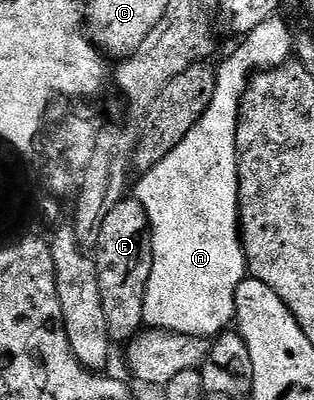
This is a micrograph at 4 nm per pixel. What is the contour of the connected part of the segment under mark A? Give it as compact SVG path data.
M274 16L263 20L263 24L251 28L251 32L244 35L238 42L241 43L222 60L221 66L216 67L215 96L211 96L211 104L207 104L207 112L203 112L203 116L199 116L195 128L191 128L191 132L187 132L187 136L183 136L183 140L179 140L179 144L175 144L175 148L171 152L167 152L167 156L163 156L163 160L159 160L159 164L155 164L150 170L144 171L140 175L141 179L138 182L136 179L135 182L135 190L137 186L135 197L138 202L143 204L143 208L149 217L149 244L153 251L153 263L151 264L151 280L147 280L147 292L143 300L143 316L145 317L145 326L154 330L170 330L187 336L203 336L212 340L228 327L225 326L228 322L230 325L235 318L235 292L247 276L245 253L241 247L241 232L237 216L237 125L239 124L239 108L245 95L245 89L249 86L249 79L254 74L263 70L270 70L276 66L282 66L283 63L294 57L295 34L294 31L289 31L288 24L281 19L281 16Z

